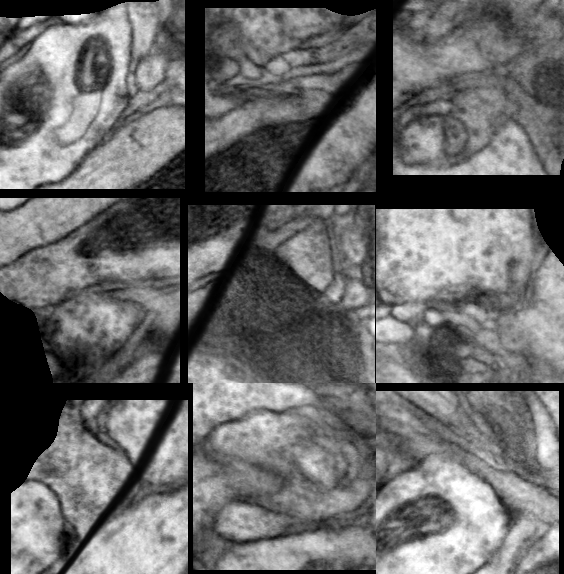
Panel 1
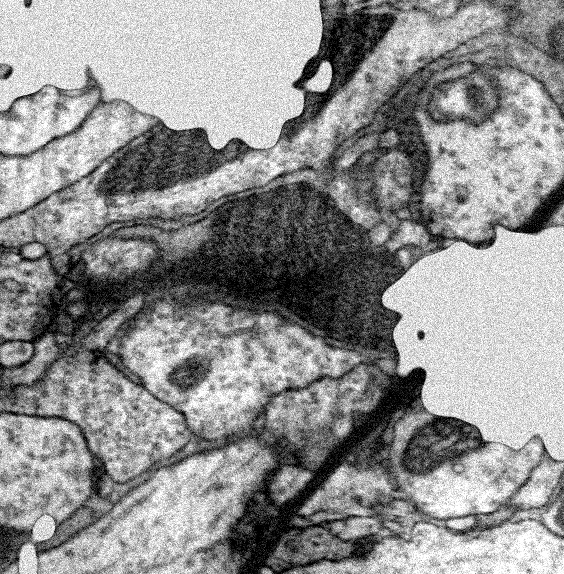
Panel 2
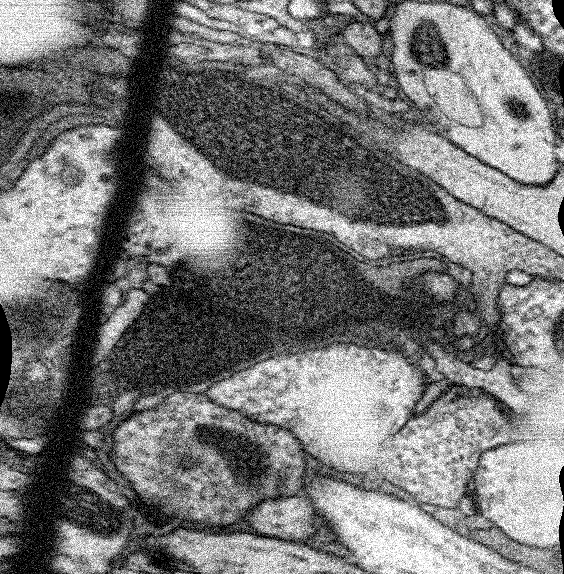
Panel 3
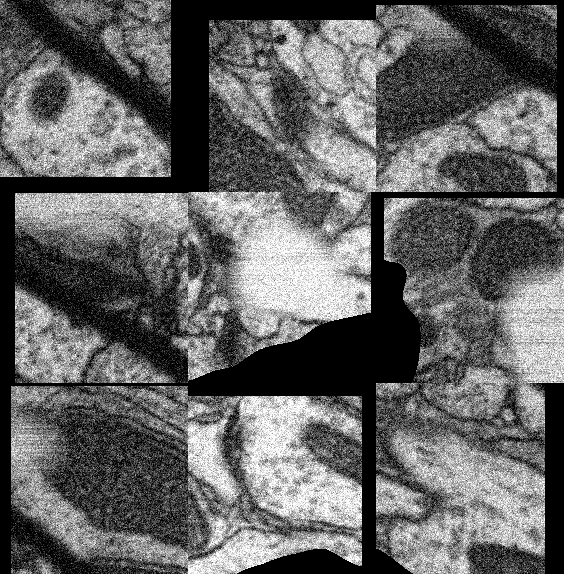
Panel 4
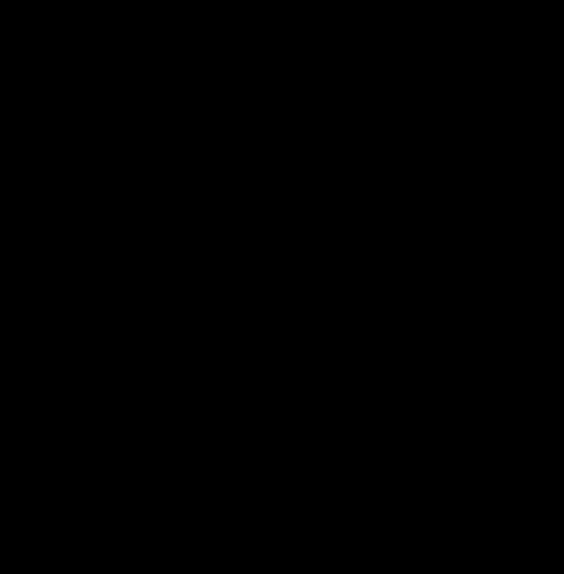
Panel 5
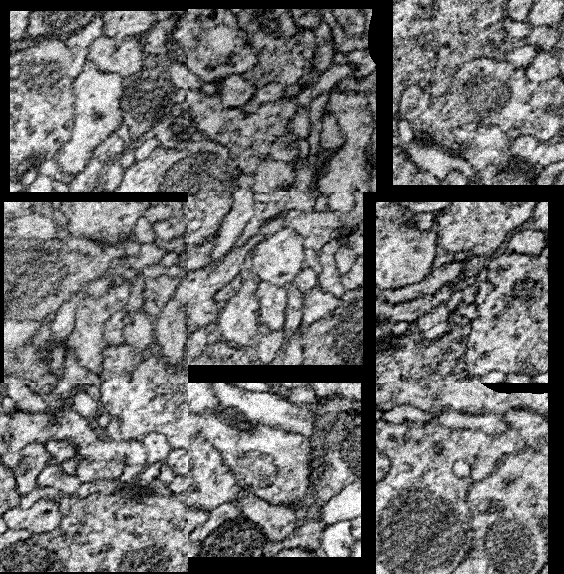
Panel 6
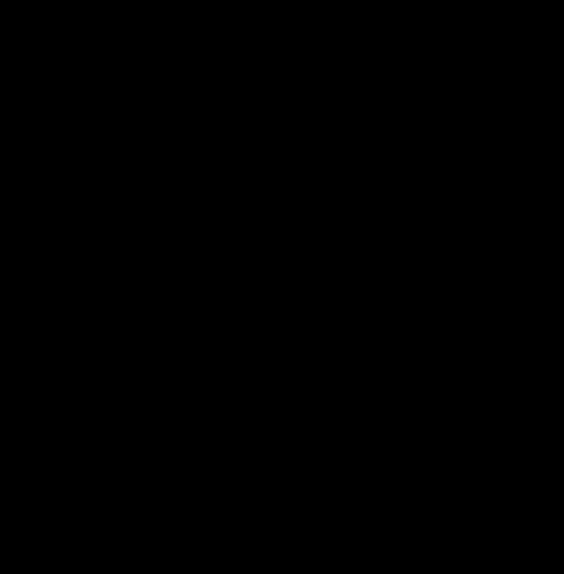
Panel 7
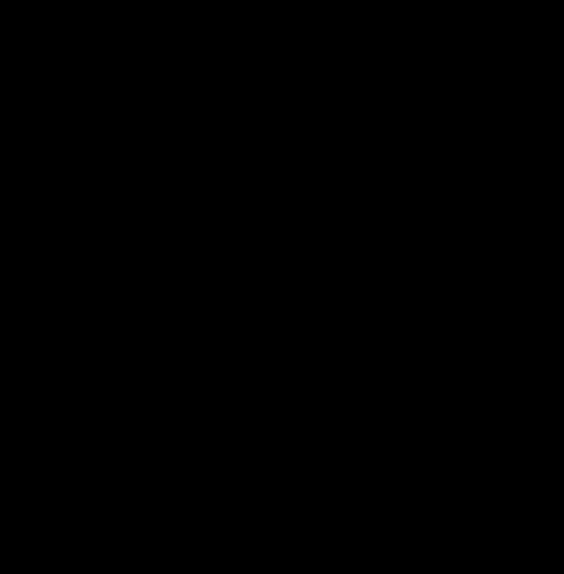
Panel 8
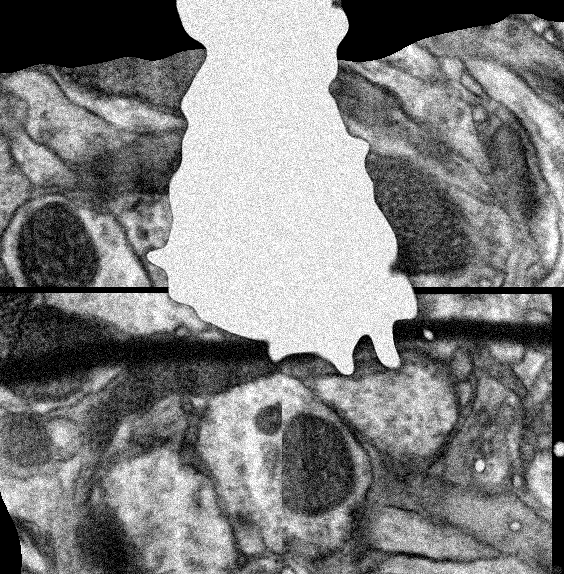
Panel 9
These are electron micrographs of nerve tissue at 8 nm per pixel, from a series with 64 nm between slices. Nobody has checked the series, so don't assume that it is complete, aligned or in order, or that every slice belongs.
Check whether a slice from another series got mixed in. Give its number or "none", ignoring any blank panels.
6

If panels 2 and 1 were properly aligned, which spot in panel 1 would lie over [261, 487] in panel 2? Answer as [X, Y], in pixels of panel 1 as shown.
[197, 518]

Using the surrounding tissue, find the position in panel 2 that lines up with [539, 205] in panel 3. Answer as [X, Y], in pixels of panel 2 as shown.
[9, 181]

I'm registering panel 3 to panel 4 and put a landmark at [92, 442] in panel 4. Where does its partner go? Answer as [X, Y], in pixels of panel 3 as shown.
[216, 94]

